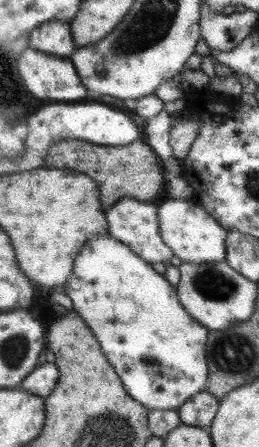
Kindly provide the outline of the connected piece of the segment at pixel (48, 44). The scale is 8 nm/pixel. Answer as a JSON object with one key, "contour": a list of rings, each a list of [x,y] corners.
{"contour":[[[49,19],[28,33],[28,46],[39,52],[68,57],[76,49],[66,22]]]}

